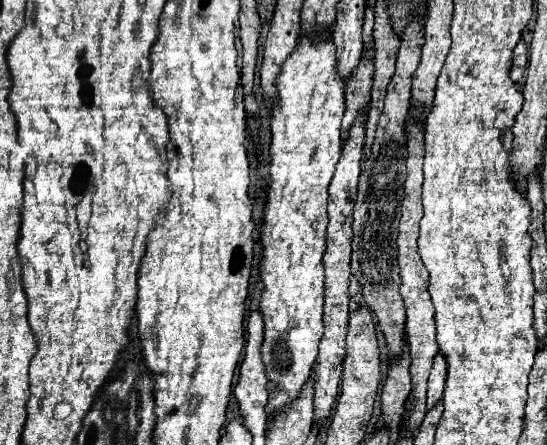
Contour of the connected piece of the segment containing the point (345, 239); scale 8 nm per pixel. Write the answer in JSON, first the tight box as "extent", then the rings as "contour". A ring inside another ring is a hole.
{"extent":[316,114,366,426],"contour":[[[358,114],[356,122],[350,128],[350,134],[342,146],[342,156],[336,164],[334,178],[330,182],[328,196],[328,248],[324,254],[326,268],[326,298],[324,298],[324,336],[320,340],[320,354],[316,360],[316,422],[324,426],[330,416],[330,408],[338,394],[338,382],[342,378],[342,362],[346,356],[344,340],[348,332],[348,286],[350,286],[350,250],[352,250],[352,208],[356,202],[356,184],[360,176],[360,162],[364,154],[364,122],[366,114]]]}

